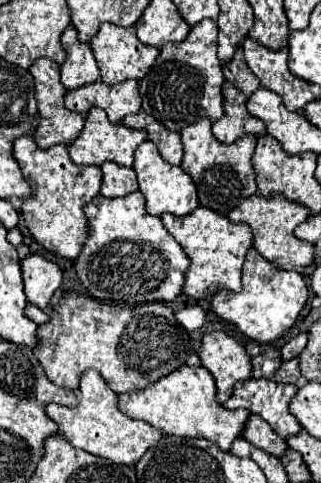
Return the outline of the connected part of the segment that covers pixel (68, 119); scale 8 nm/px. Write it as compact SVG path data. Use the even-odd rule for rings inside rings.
M38 58L32 68L30 68L32 76L34 76L34 84L36 84L36 100L38 100L38 110L40 110L40 124L38 124L38 130L34 134L34 140L40 148L50 148L50 146L56 146L56 144L62 144L62 146L70 146L78 134L82 132L84 128L84 116L76 114L76 112L70 112L64 108L64 94L66 94L66 88L62 86L60 82L60 66L54 62L54 60L48 60L48 58Z

